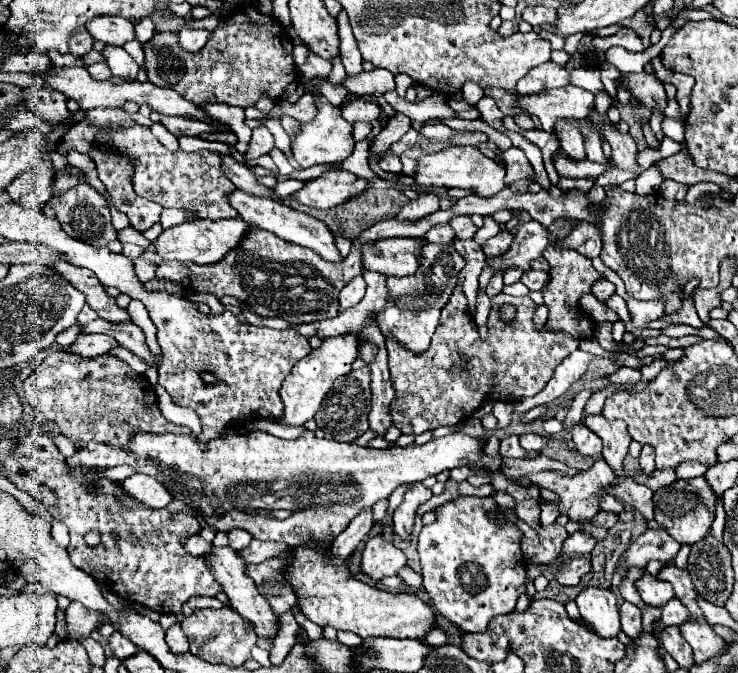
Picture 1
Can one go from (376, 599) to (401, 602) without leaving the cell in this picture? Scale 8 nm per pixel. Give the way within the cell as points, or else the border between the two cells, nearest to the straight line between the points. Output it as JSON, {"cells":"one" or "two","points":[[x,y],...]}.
{"cells":"one","points":[[386,608]]}

